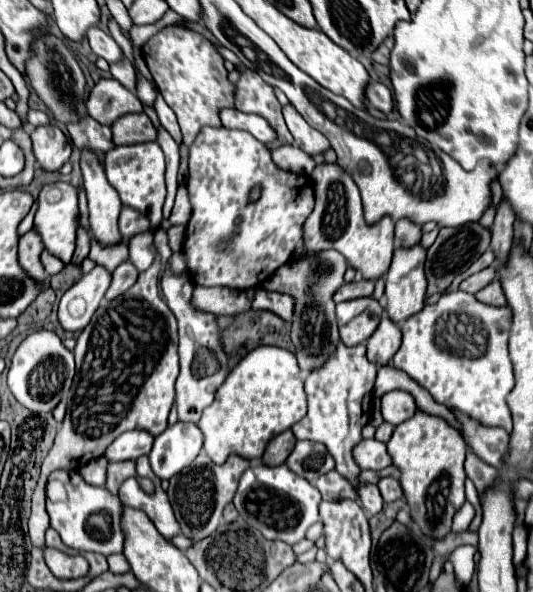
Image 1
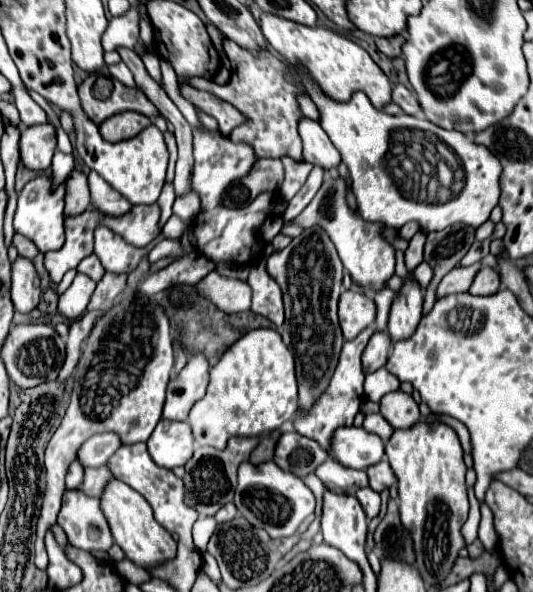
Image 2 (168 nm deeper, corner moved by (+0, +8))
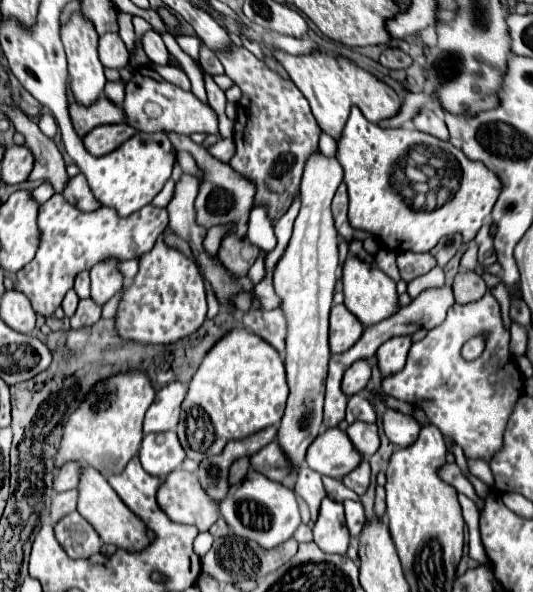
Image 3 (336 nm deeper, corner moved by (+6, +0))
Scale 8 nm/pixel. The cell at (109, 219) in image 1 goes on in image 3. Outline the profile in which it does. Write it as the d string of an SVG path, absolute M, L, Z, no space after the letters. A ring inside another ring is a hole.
M107 260L91 268L91 298L95 304L107 304L123 288L123 276L117 270L117 260Z

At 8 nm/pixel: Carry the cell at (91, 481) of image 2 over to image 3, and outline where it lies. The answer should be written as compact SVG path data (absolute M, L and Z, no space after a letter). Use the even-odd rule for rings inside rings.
M75 490L57 494L53 498L53 504L51 504L51 520L53 520L53 524L59 522L65 514L71 514L75 508L77 508L77 492Z

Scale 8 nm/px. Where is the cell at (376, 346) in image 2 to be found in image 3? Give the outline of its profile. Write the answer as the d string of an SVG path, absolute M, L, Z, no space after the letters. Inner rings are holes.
M365 360L355 362L355 364L349 366L349 370L343 374L343 380L341 380L341 390L343 390L343 394L353 396L353 394L361 392L361 390L367 386L369 378L371 378L371 366L369 366Z

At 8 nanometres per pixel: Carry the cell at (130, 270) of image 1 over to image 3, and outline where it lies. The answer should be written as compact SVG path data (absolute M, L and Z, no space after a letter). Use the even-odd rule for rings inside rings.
M81 300L77 312L71 318L71 328L83 328L83 326L91 326L101 318L101 308L91 300Z

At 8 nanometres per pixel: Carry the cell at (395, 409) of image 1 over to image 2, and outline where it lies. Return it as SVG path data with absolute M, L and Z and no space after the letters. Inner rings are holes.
M403 390L385 394L379 404L381 404L381 414L393 428L409 428L421 418L417 402L413 400L411 394Z

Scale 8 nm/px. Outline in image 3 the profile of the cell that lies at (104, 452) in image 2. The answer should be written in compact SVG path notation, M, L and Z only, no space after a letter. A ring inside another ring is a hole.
M67 462L59 468L59 472L55 474L53 478L53 490L55 492L67 492L67 490L73 490L77 488L79 484L79 466L81 462Z

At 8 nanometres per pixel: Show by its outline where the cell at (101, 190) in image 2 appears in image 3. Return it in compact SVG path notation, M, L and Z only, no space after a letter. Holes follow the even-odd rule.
M77 174L75 178L67 180L67 186L63 188L63 196L69 204L73 204L75 208L79 210L85 210L85 212L91 212L95 208L99 208L101 204L93 198L89 186L87 186L87 180L83 178L83 174Z

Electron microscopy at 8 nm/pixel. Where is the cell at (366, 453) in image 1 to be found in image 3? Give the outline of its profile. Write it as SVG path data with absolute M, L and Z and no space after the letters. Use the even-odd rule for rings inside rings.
M339 428L323 430L307 450L307 466L311 470L339 480L359 466L361 460L361 454L355 452L347 434Z

